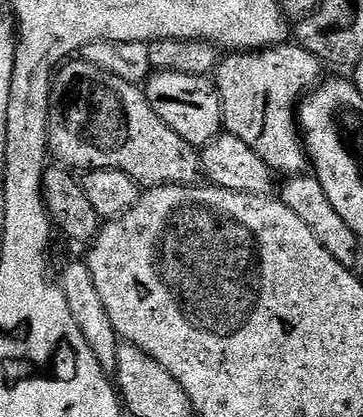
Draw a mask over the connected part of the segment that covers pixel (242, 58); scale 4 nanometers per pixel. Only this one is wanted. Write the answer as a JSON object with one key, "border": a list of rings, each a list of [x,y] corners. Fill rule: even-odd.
{"border":[[[285,41],[260,50],[226,54],[215,71],[224,130],[239,137],[254,155],[263,157],[274,172],[283,171],[287,177],[300,175],[307,167],[305,145],[295,122],[295,108],[302,96],[322,78],[323,68],[322,60],[316,59],[308,49],[290,43]]]}

